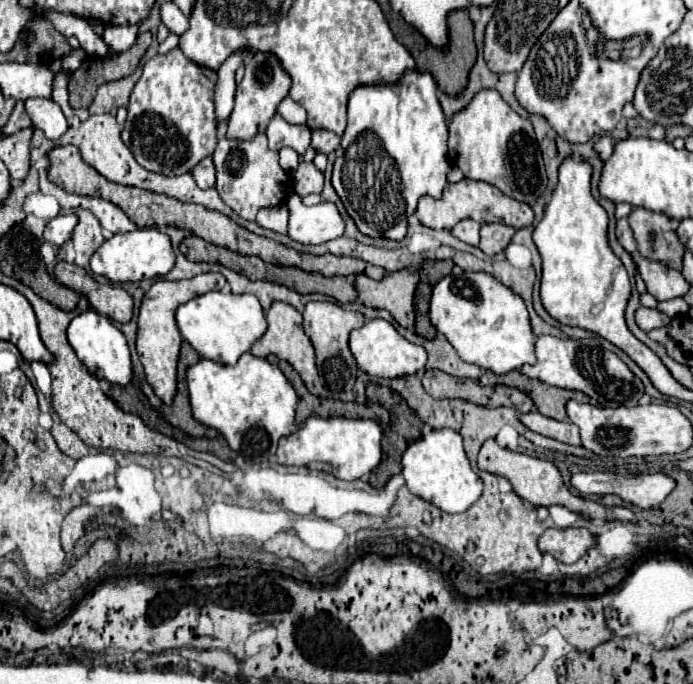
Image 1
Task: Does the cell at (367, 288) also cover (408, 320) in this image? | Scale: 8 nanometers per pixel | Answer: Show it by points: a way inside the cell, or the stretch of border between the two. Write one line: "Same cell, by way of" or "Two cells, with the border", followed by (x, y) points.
Same cell, by way of (407, 321)

